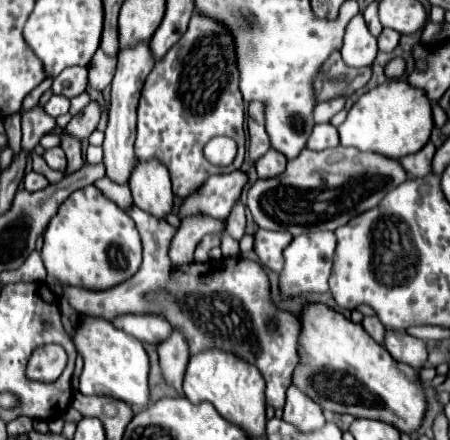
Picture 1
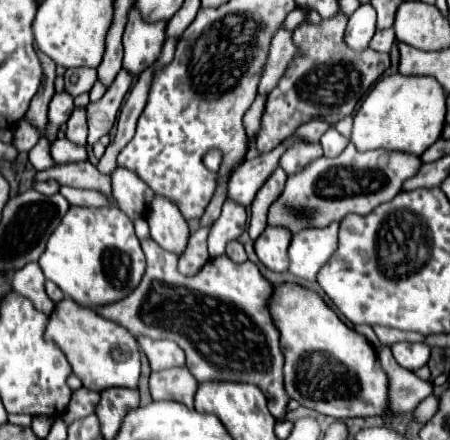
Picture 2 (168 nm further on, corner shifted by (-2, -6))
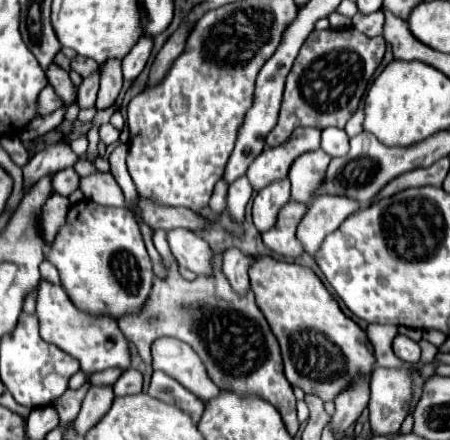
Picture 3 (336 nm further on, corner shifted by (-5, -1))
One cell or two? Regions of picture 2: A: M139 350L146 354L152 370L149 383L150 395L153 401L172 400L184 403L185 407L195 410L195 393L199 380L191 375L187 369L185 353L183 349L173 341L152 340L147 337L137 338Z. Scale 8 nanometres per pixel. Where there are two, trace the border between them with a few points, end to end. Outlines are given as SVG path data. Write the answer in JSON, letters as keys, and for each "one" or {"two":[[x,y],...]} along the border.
{"A":{"two":[[186,366],[169,368],[152,372]]}}

